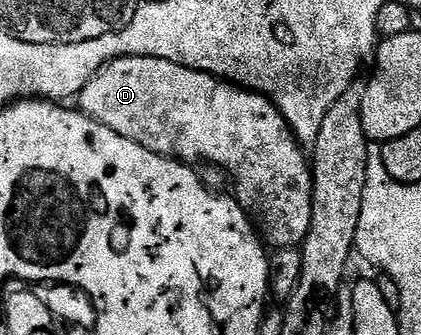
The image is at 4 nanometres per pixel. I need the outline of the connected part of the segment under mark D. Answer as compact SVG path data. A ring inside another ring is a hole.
M122 56L110 60L88 78L79 92L77 104L85 115L109 126L109 130L117 130L117 134L145 146L145 150L180 162L208 160L224 168L235 183L234 199L246 210L260 237L272 249L299 248L309 234L313 218L313 182L309 156L304 145L295 139L295 133L287 125L287 119L280 114L279 107L267 97L219 80L208 72L198 72L168 60Z

